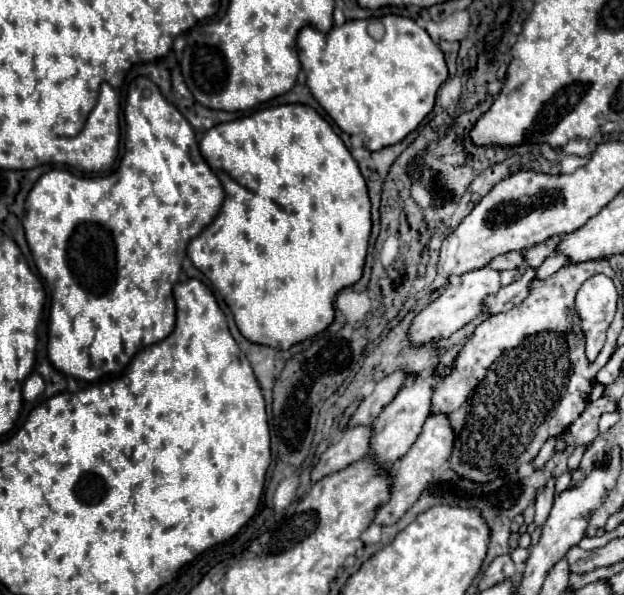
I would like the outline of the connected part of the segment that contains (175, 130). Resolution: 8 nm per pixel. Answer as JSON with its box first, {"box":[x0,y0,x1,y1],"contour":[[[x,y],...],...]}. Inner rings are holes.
{"box":[22,76,224,382],"contour":[[[138,76],[130,84],[130,90],[126,96],[126,106],[124,106],[124,118],[126,118],[126,152],[124,152],[118,168],[112,172],[114,176],[80,178],[68,170],[52,168],[50,172],[42,174],[38,178],[38,182],[34,184],[34,188],[30,190],[30,194],[26,198],[26,216],[22,220],[24,230],[26,230],[26,240],[28,240],[28,246],[32,250],[36,268],[38,268],[40,276],[46,280],[48,290],[52,292],[50,294],[52,296],[50,324],[48,324],[48,356],[50,356],[50,340],[52,340],[52,360],[50,362],[60,372],[70,374],[70,376],[80,378],[80,380],[86,380],[86,382],[94,382],[104,374],[118,374],[120,370],[126,368],[126,354],[132,356],[140,348],[164,340],[174,330],[176,306],[174,306],[174,298],[172,298],[172,288],[178,282],[180,266],[182,266],[182,260],[186,256],[186,246],[194,236],[198,236],[198,232],[202,232],[202,228],[206,228],[214,220],[214,216],[218,214],[218,210],[224,202],[223,186],[220,184],[218,176],[212,172],[212,168],[206,164],[204,156],[200,154],[192,126],[172,104],[168,104],[164,100],[158,86],[150,78]]]}

